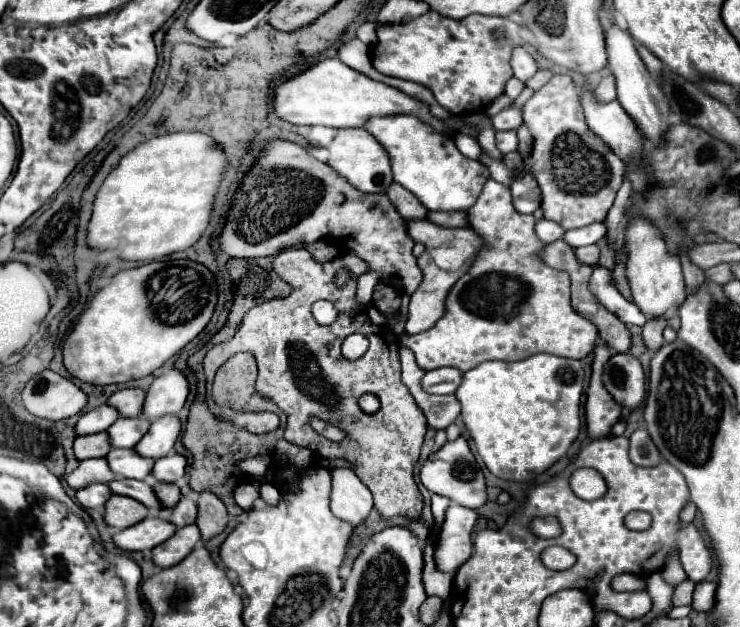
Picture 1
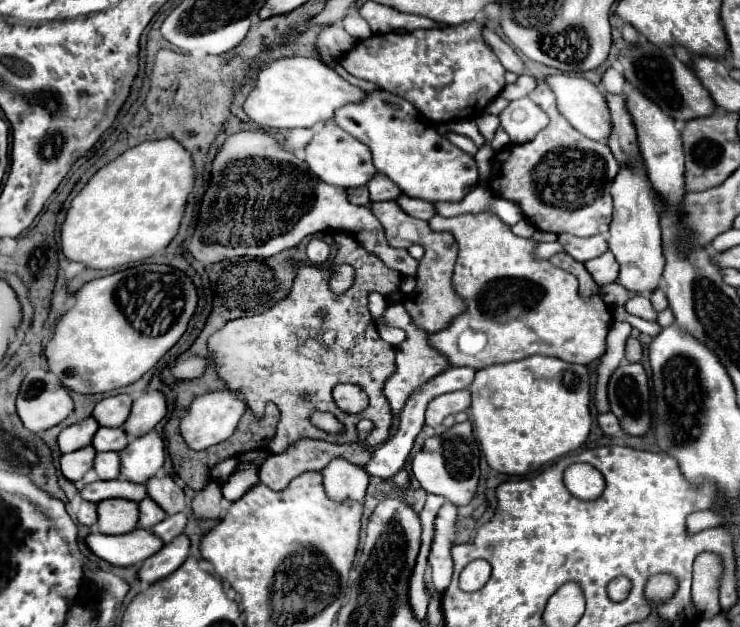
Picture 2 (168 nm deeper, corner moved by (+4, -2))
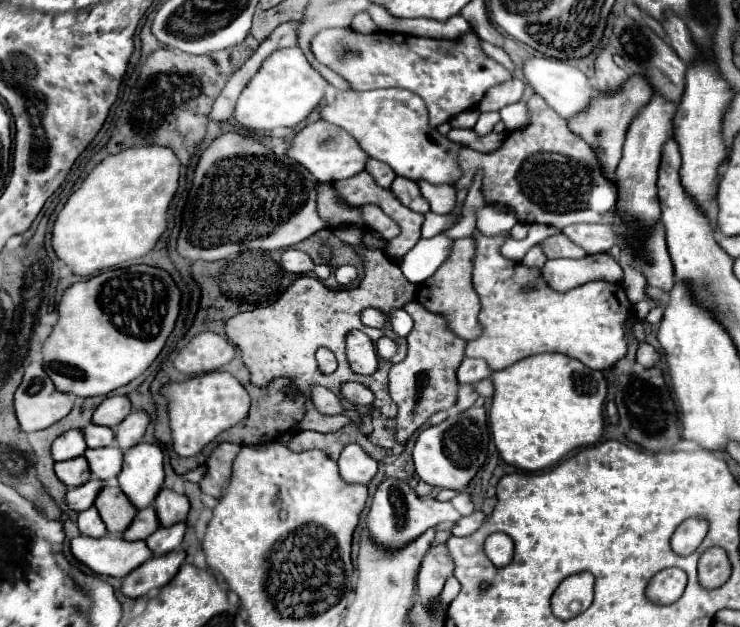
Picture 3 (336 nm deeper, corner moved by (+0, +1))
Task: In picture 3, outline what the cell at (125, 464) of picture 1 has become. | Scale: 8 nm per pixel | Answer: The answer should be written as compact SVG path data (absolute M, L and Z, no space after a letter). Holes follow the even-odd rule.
M116 445L100 447L100 449L86 449L84 457L88 461L92 477L108 483L118 477L122 471L122 451Z

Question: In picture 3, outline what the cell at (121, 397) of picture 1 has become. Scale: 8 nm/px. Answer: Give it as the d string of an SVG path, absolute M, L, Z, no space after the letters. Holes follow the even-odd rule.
M108 397L96 407L96 411L92 415L92 423L114 429L130 413L130 407L132 405L130 405L128 397Z

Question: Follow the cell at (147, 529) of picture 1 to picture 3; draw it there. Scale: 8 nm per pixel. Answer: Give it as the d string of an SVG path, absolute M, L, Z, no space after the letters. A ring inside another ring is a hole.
M84 535L70 541L70 551L76 561L84 563L98 575L126 577L130 571L140 567L152 557L144 541L124 541L122 537L88 539Z

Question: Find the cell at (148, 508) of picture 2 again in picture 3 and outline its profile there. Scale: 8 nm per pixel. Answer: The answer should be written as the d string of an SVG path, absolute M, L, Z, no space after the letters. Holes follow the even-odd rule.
M146 507L142 511L136 513L134 521L130 523L130 527L124 531L124 539L126 541L144 541L146 537L150 537L156 529L158 529L158 517L154 513L152 507Z

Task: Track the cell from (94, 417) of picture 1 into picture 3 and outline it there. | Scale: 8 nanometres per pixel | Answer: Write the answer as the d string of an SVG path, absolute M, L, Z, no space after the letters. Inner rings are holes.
M80 429L74 431L66 431L64 435L60 435L54 443L52 443L52 457L56 461L68 461L68 459L76 459L80 455L84 455L86 451L86 443L84 443L84 435Z

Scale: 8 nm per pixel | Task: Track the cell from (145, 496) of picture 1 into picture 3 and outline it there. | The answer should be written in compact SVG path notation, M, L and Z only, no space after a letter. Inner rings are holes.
M88 481L80 487L72 487L66 491L66 505L76 513L86 511L94 505L94 499L102 487L104 487L102 481Z

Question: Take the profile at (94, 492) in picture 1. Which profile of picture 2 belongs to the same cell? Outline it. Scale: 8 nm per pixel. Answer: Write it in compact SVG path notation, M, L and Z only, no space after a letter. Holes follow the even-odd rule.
M82 500L80 508L78 508L78 520L86 526L92 526L96 522L96 504Z

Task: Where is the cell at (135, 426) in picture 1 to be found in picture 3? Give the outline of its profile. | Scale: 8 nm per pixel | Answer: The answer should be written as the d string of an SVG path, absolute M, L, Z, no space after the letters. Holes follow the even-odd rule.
M88 423L82 429L82 433L84 433L84 439L86 439L88 447L106 447L106 445L114 443L114 431L108 429L108 427Z

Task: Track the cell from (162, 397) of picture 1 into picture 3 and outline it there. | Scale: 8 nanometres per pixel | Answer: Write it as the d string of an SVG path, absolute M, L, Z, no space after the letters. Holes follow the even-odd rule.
M132 411L116 429L114 429L114 439L116 445L126 451L142 441L142 435L146 433L148 427L148 415L144 411Z

